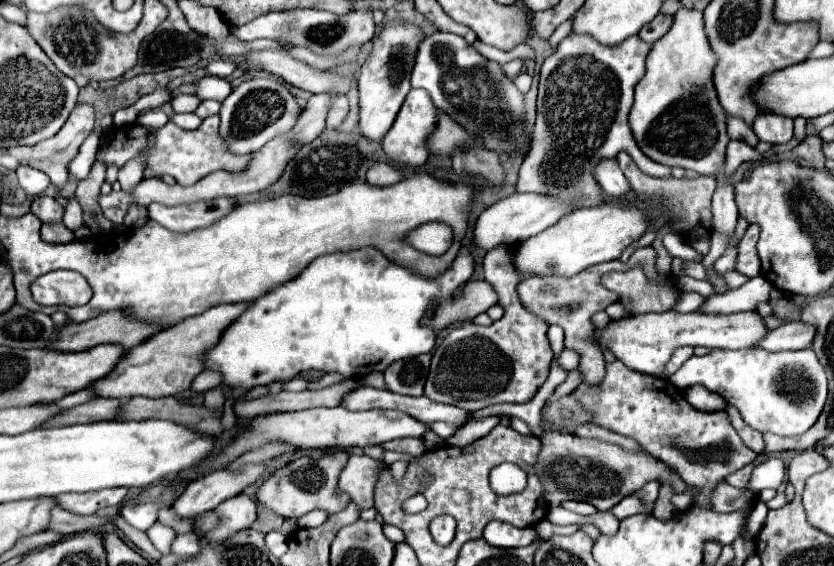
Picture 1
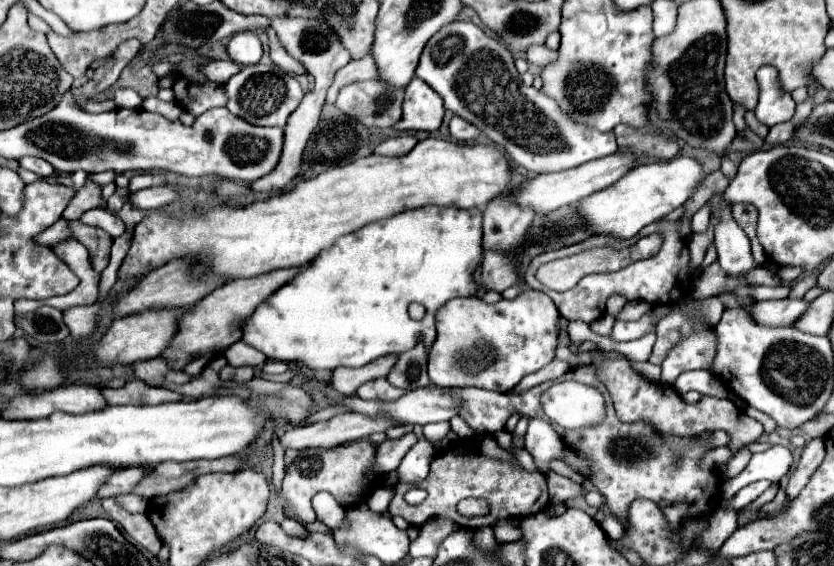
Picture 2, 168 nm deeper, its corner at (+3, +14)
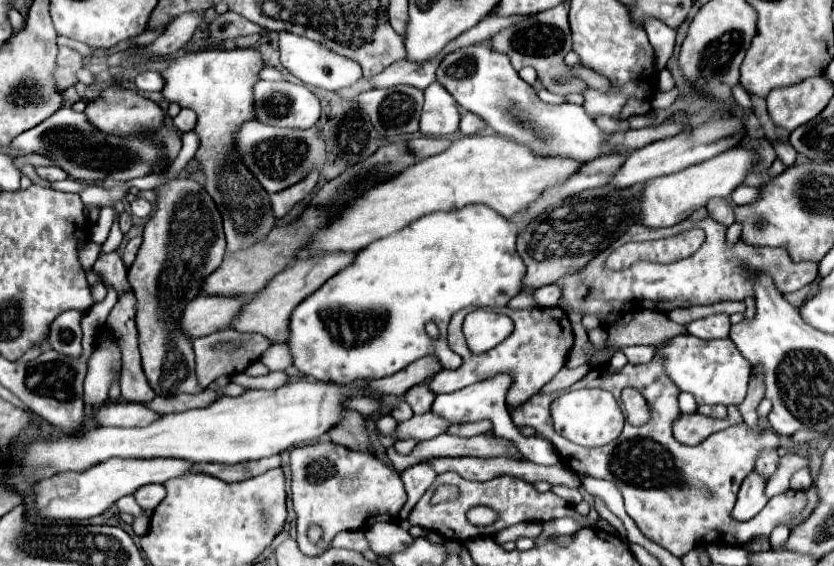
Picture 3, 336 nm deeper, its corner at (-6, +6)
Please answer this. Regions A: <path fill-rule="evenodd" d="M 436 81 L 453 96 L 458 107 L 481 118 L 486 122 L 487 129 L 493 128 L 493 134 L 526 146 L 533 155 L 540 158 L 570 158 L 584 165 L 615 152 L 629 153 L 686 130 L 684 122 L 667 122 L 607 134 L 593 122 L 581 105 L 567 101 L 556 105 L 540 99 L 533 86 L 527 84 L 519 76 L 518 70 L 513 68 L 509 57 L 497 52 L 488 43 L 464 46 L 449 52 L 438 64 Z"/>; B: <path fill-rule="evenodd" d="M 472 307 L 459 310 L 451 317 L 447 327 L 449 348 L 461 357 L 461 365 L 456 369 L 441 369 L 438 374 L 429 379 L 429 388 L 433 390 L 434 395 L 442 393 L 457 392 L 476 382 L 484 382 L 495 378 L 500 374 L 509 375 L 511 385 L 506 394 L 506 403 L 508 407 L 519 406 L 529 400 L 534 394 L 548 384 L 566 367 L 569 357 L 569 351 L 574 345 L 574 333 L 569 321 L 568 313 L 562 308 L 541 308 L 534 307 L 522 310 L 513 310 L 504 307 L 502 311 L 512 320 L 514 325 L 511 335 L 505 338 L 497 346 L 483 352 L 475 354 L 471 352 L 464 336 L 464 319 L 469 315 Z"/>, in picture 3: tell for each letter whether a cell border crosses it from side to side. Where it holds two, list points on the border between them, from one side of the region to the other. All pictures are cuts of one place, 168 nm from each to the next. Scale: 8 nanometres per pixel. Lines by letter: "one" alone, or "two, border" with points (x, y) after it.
A: one
B: one

